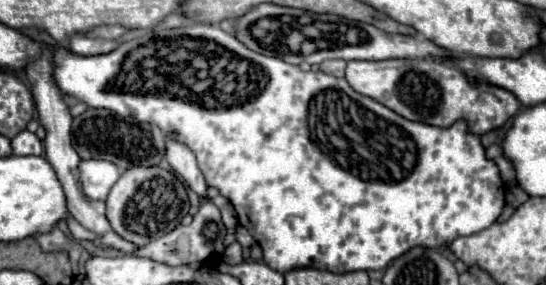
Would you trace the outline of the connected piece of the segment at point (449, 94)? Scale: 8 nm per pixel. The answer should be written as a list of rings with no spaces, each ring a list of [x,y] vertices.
[[[350,60],[346,66],[346,82],[360,94],[370,96],[396,114],[414,120],[414,122],[424,122],[432,126],[450,126],[460,118],[468,118],[468,128],[474,134],[486,134],[492,128],[500,128],[510,116],[518,112],[518,100],[512,92],[492,86],[488,82],[470,82],[468,76],[454,64],[440,62],[440,60],[382,60],[382,62],[360,62],[360,60]]]

